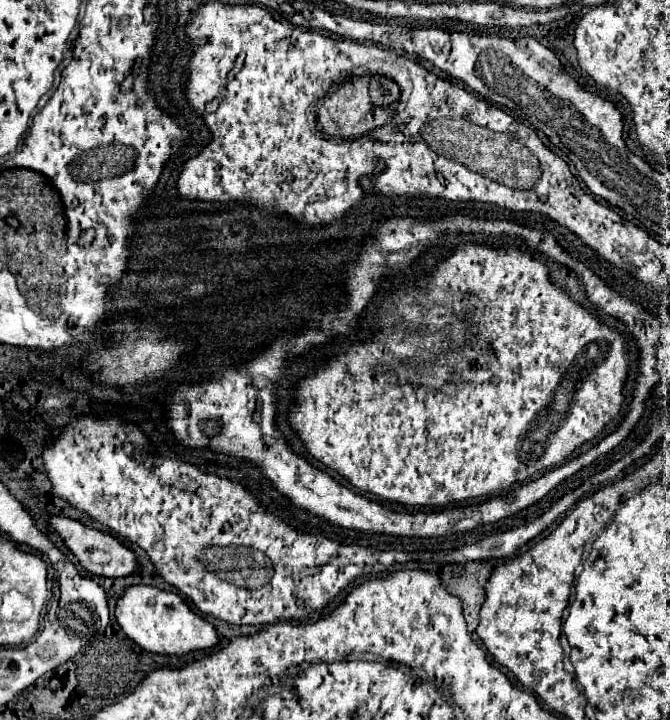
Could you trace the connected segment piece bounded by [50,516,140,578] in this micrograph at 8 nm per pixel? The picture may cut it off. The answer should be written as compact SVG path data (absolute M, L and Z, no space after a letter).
M52 516L50 524L58 530L58 534L64 538L66 546L76 554L76 558L88 572L92 572L96 576L106 576L106 578L124 578L124 576L138 572L140 564L138 564L136 554L128 546L124 546L118 538L114 538L112 534L88 528L72 518L60 518L60 516Z

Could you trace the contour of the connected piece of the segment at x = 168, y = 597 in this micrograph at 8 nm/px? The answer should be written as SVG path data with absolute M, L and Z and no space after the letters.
M130 586L118 600L116 620L130 640L152 654L182 656L218 644L218 632L208 620L194 614L178 594L152 586Z

